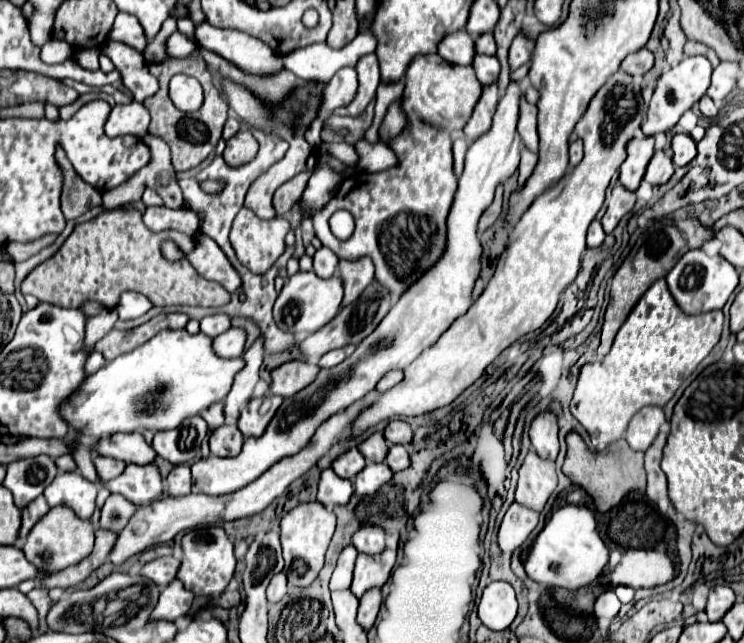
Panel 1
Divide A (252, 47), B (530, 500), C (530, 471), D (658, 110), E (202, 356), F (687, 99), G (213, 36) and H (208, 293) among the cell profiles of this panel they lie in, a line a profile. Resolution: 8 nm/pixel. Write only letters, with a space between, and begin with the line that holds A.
A G
B C
D F
E
H

